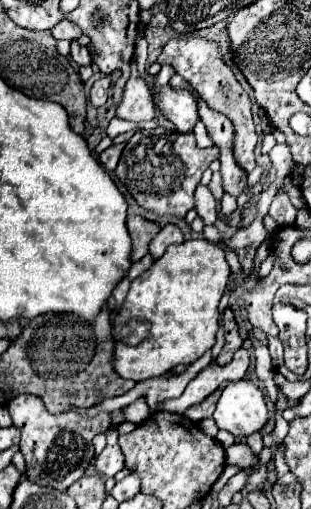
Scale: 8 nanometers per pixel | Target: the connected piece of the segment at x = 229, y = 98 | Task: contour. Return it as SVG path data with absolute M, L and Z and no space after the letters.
M174 36L170 38L164 48L162 54L158 56L158 64L170 64L176 68L176 72L186 78L200 94L200 98L216 112L226 114L234 128L236 128L236 140L234 140L234 156L238 160L238 164L250 172L254 168L254 148L256 148L256 130L254 130L254 120L252 120L252 102L250 96L244 92L244 88L240 86L240 82L236 80L234 72L230 70L230 66L226 66L222 52L220 52L220 44L206 40L202 36Z

